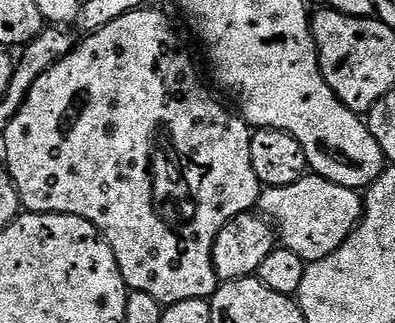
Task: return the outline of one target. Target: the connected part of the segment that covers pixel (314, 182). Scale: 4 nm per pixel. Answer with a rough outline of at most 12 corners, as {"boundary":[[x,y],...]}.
{"boundary":[[306,176],[256,209],[308,264],[361,223],[358,191]]}

